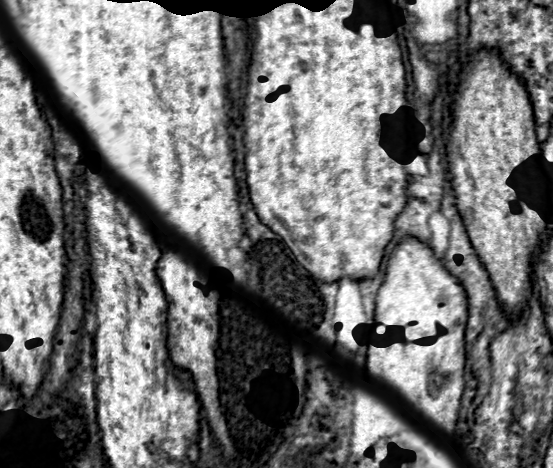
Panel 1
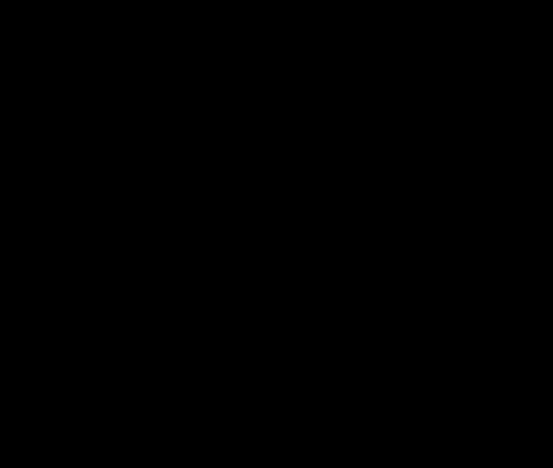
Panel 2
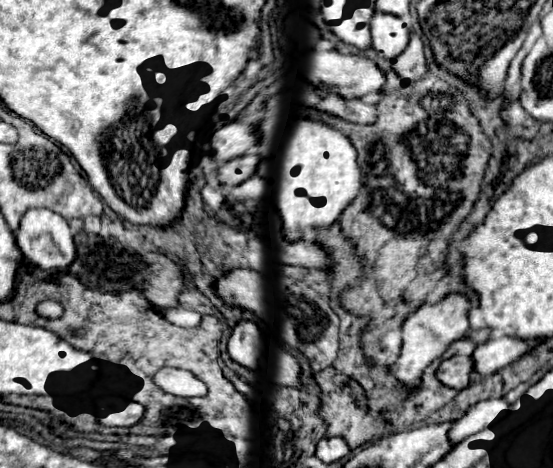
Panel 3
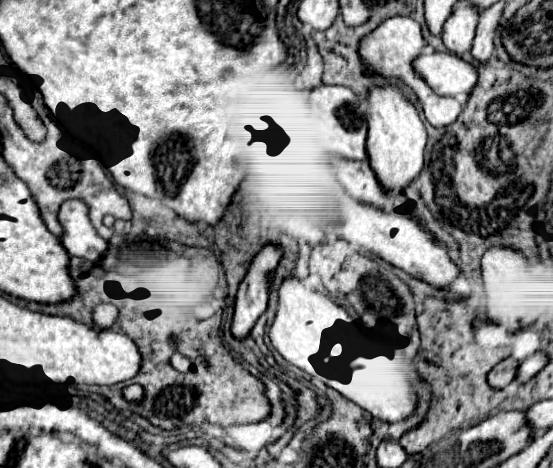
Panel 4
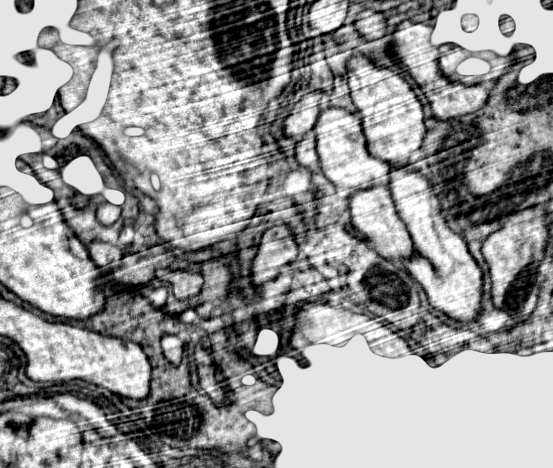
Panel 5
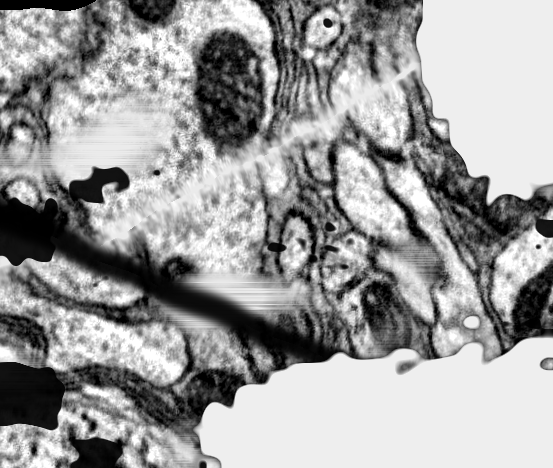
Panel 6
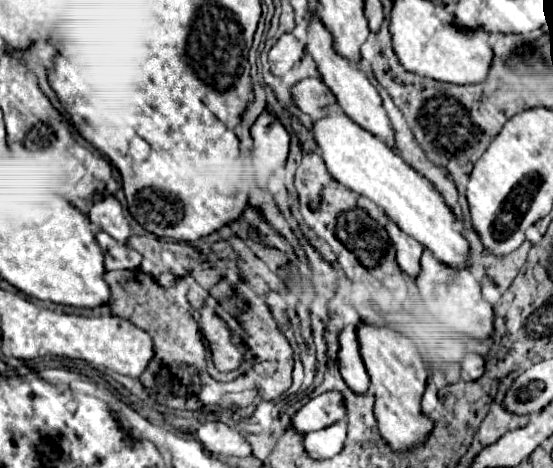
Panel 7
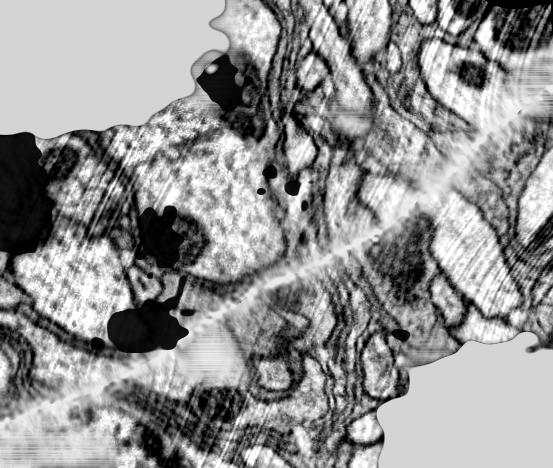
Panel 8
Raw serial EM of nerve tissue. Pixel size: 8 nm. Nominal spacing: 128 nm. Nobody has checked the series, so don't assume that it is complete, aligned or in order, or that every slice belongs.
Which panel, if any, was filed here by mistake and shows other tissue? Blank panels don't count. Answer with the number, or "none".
1

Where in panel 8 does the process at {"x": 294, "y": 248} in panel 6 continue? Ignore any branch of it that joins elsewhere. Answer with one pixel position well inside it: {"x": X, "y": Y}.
{"x": 300, "y": 150}

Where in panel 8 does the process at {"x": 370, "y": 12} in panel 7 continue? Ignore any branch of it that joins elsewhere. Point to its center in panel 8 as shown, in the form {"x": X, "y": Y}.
{"x": 394, "y": 54}

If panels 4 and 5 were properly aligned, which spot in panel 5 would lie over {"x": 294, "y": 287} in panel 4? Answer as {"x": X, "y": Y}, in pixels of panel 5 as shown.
{"x": 302, "y": 291}

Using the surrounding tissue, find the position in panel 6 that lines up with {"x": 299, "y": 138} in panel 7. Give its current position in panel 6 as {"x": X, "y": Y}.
{"x": 332, "y": 202}

